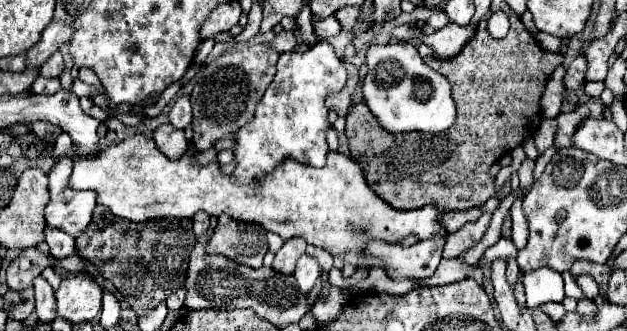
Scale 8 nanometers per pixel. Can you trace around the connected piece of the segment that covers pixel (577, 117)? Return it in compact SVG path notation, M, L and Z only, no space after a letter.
M590 99L590 103L582 105L582 107L576 107L574 111L570 113L560 113L556 117L556 133L554 133L554 147L558 149L564 149L564 147L570 147L570 139L574 135L574 131L578 129L578 125L582 123L582 119L586 119L590 113L602 117L602 111L604 111L604 105L600 99Z

